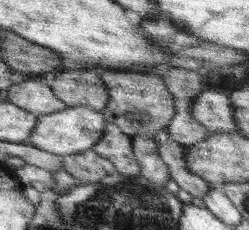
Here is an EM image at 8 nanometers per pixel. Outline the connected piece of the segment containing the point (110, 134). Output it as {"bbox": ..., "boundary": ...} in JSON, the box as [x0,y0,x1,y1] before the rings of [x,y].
{"bbox":[91,122,141,177],"boundary":[[[106,122],[104,136],[91,149],[110,160],[122,175],[132,177],[141,174],[140,164],[133,153],[131,137],[124,134],[118,126]]]}

